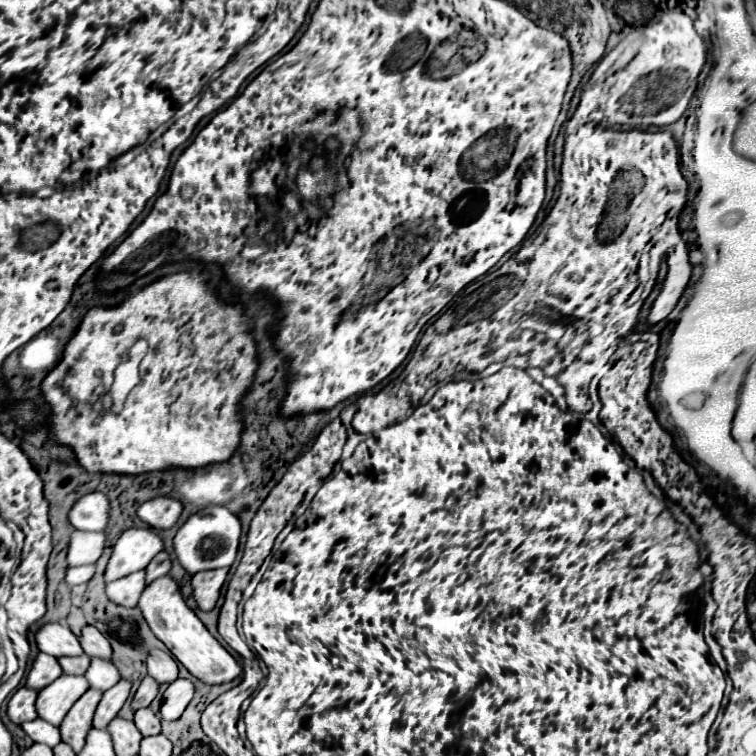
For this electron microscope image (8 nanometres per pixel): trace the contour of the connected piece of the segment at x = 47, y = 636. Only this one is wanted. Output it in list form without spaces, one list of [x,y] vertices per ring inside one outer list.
[[[47,623],[37,631],[37,647],[39,651],[63,657],[63,655],[83,655],[79,639],[73,631],[63,623]]]

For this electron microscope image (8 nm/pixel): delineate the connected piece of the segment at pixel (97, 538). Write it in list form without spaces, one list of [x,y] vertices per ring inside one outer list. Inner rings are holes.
[[[75,531],[71,535],[67,561],[71,567],[75,565],[89,565],[95,563],[105,547],[105,535],[103,533],[89,533],[89,531]]]

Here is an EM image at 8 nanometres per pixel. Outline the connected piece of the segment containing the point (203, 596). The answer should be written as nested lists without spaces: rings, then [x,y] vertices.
[[[215,569],[215,571],[201,571],[193,575],[193,597],[197,601],[197,607],[201,611],[211,611],[217,605],[217,599],[221,595],[221,587],[227,579],[229,569]]]

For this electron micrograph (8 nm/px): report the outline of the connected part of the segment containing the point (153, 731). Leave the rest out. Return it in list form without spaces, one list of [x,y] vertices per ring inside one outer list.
[[[147,707],[147,709],[139,709],[135,713],[135,725],[139,727],[139,731],[147,737],[147,735],[159,735],[161,733],[161,721],[159,717]]]

